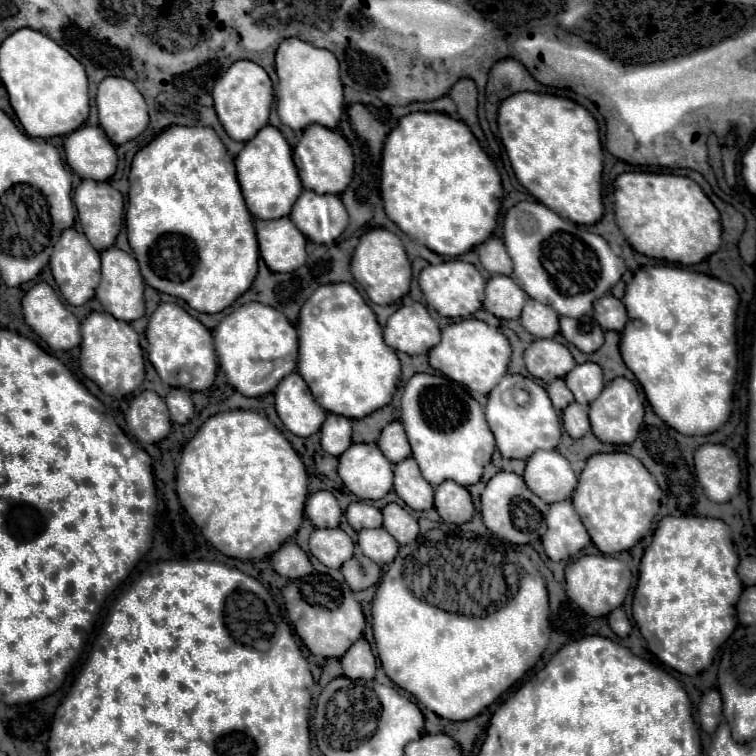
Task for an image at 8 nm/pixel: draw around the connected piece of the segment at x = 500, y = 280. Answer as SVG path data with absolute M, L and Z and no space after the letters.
M491 276L485 288L483 308L493 312L497 318L517 320L523 310L525 296L527 294L523 294L511 276Z

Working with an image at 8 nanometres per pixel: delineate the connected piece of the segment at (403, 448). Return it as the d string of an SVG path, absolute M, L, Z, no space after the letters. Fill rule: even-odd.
M401 422L387 424L381 432L381 440L377 442L377 446L383 452L383 456L393 464L411 456L411 446L407 442L407 436L405 436Z

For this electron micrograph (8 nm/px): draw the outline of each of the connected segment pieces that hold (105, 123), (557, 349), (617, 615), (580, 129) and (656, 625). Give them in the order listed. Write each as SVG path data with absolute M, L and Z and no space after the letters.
M107 76L101 80L97 88L97 110L99 110L99 124L115 144L125 144L133 138L137 138L149 124L149 114L147 114L147 104L139 90L135 88L133 82L127 78L117 78L117 76Z
M539 338L525 350L525 366L531 376L549 384L555 378L563 378L575 366L575 360L563 344Z
M615 608L615 610L607 616L607 620L609 620L611 630L613 630L619 638L625 638L625 636L631 632L631 622L629 622L629 618L625 616L625 612L623 612L621 608Z
M523 92L503 100L497 124L519 184L541 204L575 224L595 224L603 216L603 148L597 122L587 108L563 96Z
M665 516L659 526L655 528L653 532L653 540L651 544L645 548L643 552L643 558L641 558L641 564L639 564L639 582L637 582L637 588L635 588L635 596L633 596L633 618L639 626L639 632L641 636L647 640L647 648L667 666L671 666L673 670L681 672L681 674L687 674L687 676L695 676L699 672L703 672L705 668L711 666L713 662L713 656L717 652L717 648L733 634L735 626L737 626L737 618L735 618L735 604L741 596L741 590L743 590L743 584L735 572L739 564L739 556L733 548L733 540L731 540L731 530L725 522L721 520L715 520L715 518L705 518L705 516Z

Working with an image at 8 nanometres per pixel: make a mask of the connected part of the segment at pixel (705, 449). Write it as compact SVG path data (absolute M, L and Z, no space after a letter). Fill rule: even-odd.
M707 442L695 450L695 474L711 502L729 502L739 492L739 458L723 444Z

